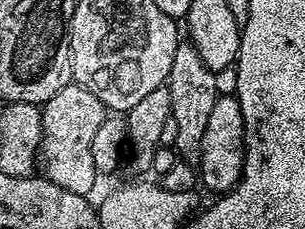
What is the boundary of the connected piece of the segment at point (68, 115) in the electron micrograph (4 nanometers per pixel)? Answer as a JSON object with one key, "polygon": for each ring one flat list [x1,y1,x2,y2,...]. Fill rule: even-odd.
{"polygon":[[69,84,42,103,43,142,39,145,41,170,50,182,84,196,95,186,97,171,93,164,93,135,101,128,105,107,84,86]]}

